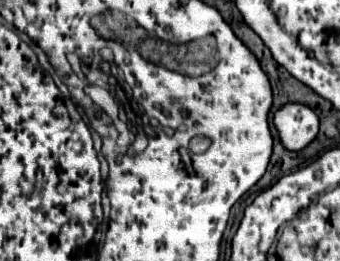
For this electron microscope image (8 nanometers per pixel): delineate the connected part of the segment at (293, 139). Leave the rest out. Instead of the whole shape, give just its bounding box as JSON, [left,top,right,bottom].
[274,103,318,151]

